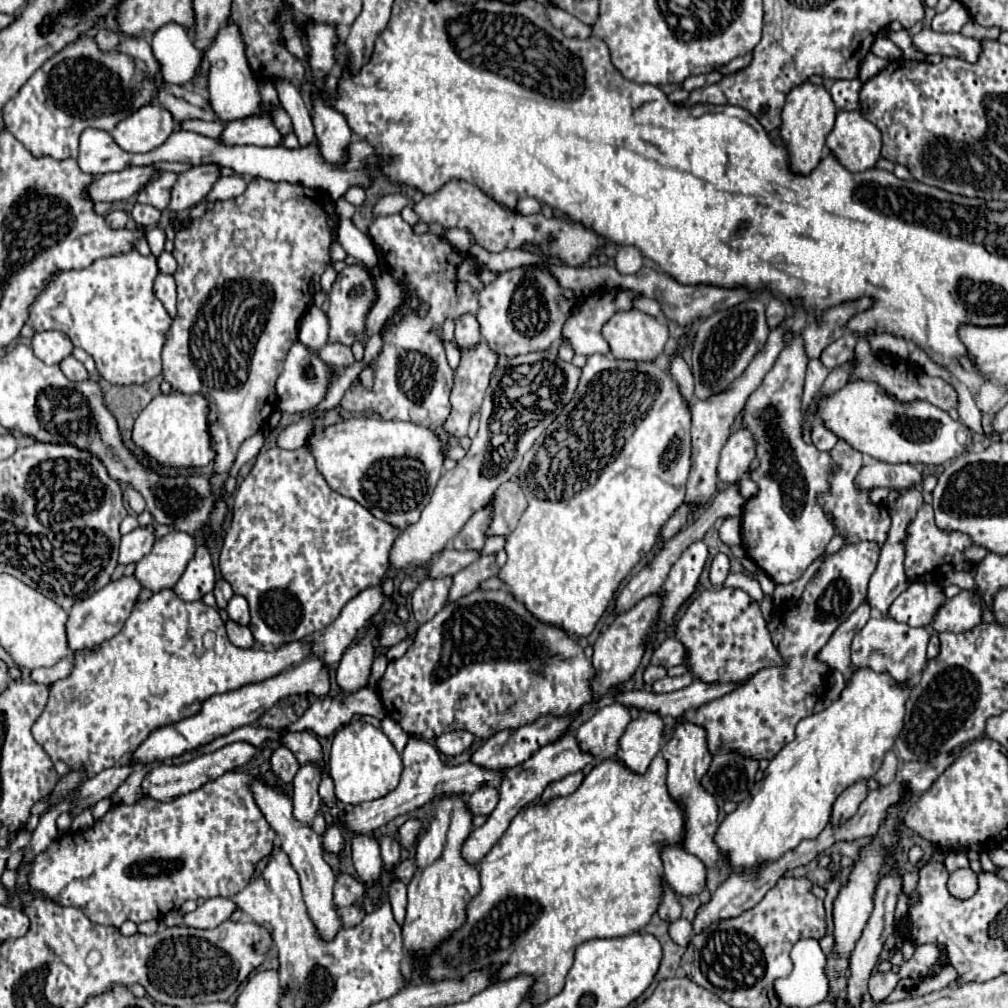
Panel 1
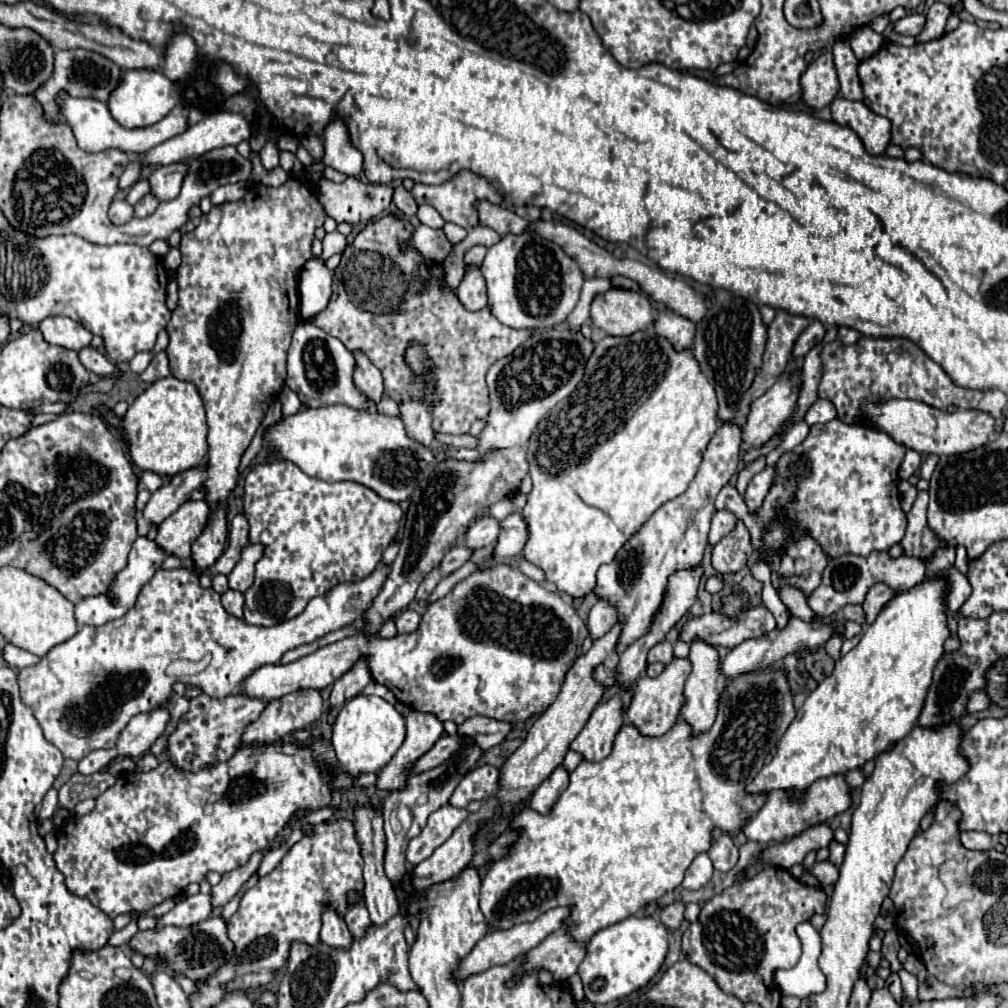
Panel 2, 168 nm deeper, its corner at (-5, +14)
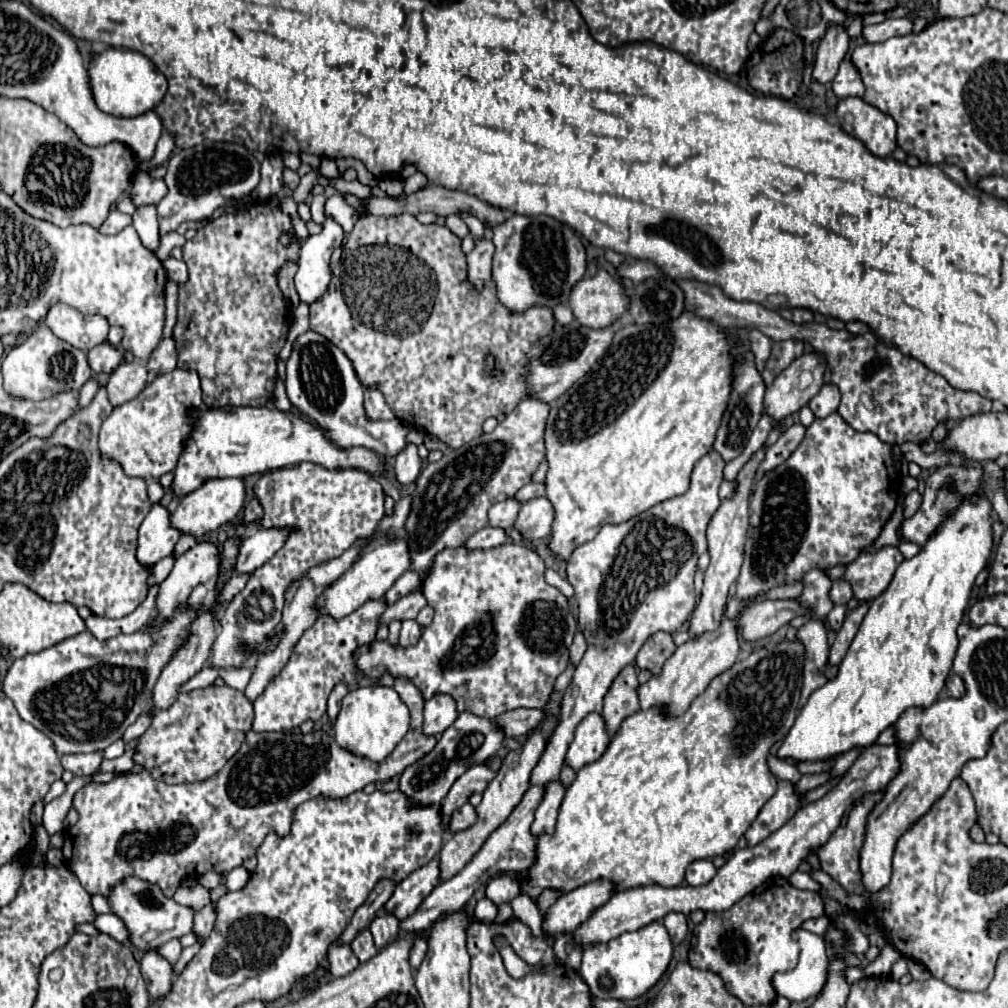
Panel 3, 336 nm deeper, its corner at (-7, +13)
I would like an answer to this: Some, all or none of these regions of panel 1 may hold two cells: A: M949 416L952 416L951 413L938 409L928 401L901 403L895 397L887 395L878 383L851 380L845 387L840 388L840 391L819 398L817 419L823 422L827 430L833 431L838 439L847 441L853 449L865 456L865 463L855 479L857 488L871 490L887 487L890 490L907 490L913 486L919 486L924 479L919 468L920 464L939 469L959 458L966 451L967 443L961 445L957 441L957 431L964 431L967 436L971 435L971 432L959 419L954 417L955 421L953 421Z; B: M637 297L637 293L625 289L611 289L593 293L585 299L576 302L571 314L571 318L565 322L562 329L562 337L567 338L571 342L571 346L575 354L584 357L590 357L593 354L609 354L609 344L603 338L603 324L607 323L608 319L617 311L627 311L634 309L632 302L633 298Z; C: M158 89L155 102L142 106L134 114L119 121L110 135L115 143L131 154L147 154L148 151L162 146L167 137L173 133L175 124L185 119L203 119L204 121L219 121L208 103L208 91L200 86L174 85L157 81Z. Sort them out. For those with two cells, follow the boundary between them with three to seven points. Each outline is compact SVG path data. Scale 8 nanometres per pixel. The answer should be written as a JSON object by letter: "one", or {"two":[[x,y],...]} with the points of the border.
{"A":{"two":[[865,457],[867,455],[889,463],[908,462],[918,465]]},"B":"one","C":{"two":[[155,101],[171,113],[175,123]]}}

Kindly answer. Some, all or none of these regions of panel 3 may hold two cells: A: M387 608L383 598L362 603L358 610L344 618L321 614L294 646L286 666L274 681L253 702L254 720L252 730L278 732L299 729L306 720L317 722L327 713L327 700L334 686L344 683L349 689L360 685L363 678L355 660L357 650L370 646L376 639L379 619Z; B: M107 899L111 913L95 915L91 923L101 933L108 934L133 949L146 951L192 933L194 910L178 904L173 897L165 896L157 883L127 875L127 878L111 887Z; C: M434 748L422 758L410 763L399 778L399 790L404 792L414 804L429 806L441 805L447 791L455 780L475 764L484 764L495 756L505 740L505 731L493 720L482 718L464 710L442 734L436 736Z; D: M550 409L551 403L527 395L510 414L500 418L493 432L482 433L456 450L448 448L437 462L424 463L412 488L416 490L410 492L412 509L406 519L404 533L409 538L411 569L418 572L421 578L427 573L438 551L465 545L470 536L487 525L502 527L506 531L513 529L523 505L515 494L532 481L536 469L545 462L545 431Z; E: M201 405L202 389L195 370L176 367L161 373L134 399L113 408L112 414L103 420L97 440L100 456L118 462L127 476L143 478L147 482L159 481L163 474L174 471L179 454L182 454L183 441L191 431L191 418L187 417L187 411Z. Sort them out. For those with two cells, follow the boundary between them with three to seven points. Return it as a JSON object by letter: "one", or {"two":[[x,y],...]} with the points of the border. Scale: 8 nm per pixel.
{"A":"one","B":{"two":[[110,913],[113,913],[123,923],[131,946]]},"C":"one","D":{"two":[[514,497],[507,497],[502,501],[498,501],[487,511],[488,524]]},"E":"one"}

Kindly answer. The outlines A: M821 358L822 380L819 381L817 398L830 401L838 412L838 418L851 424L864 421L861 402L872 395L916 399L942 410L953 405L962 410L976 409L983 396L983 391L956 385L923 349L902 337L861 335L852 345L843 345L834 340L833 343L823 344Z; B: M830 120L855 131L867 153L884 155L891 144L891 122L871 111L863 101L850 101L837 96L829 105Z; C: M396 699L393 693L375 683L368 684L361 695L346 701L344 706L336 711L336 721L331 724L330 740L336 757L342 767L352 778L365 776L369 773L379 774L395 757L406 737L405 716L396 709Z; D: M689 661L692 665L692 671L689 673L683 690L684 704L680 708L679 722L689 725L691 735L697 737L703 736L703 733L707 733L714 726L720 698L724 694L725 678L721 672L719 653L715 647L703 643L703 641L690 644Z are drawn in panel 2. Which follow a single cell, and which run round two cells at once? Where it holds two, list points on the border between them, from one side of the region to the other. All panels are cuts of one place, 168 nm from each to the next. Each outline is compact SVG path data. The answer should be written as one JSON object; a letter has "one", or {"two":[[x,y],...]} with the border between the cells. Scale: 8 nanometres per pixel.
{"A":"one","B":"one","C":{"two":[[362,694],[365,696],[379,696],[394,705]]},"D":"one"}

